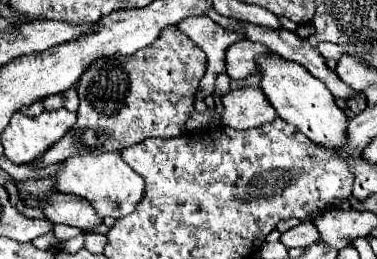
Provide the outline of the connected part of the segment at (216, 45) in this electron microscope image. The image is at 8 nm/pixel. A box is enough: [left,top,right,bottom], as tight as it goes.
[179,17,243,99]

